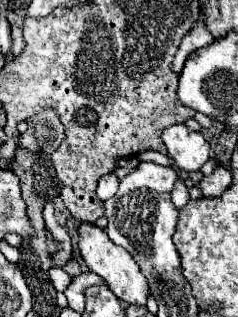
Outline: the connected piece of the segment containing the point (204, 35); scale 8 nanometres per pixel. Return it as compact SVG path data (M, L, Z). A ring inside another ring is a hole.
M201 19L199 25L197 25L189 35L183 37L181 47L179 47L179 51L177 51L175 59L173 59L173 71L179 73L179 71L183 69L183 65L185 65L185 61L187 61L187 57L189 57L193 51L199 51L199 49L203 49L203 47L207 47L207 45L211 45L211 43L213 43L213 37L211 37L211 33L205 29L203 19Z

